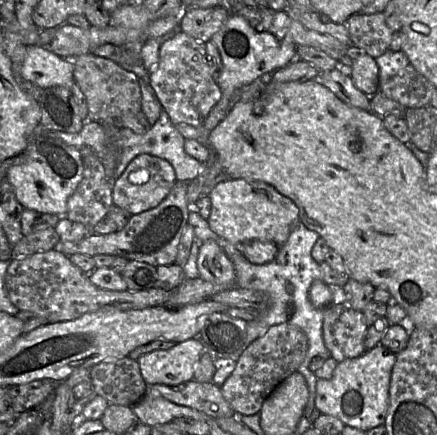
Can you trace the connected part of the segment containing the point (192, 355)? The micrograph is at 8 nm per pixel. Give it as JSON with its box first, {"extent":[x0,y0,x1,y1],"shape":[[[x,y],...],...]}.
{"extent":[137,338,205,386],"shape":[[[197,338],[176,343],[168,350],[157,350],[141,355],[137,362],[148,386],[179,385],[193,380],[196,365],[205,351]]]}

